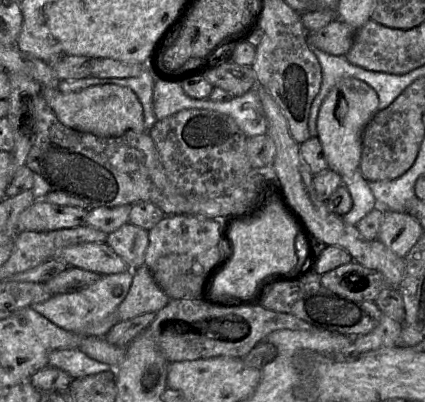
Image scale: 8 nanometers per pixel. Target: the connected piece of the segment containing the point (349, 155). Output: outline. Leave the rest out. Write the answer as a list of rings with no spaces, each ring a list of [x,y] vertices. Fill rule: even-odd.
[[[347,77],[338,81],[330,90],[317,119],[317,135],[328,162],[328,168],[342,177],[351,176],[359,169],[364,128],[379,111],[379,97],[367,83]]]

